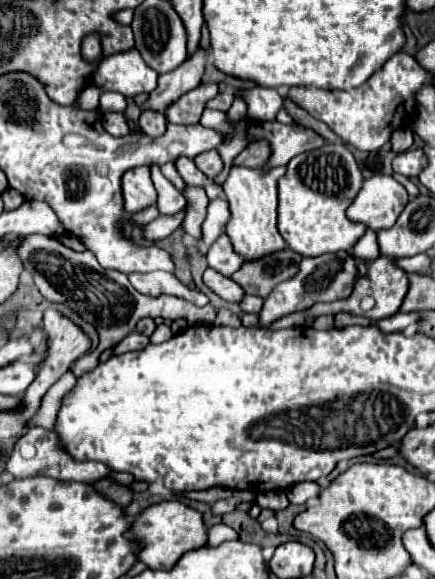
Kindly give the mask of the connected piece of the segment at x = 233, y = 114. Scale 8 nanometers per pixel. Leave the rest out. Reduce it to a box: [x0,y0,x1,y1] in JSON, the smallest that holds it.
[228,96,248,122]

